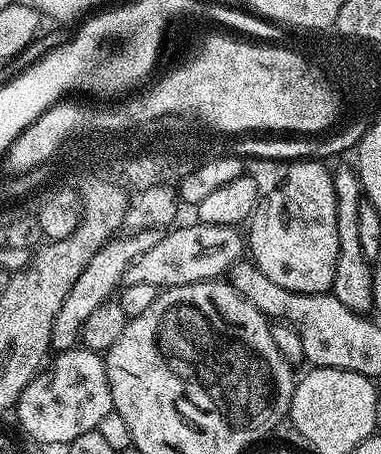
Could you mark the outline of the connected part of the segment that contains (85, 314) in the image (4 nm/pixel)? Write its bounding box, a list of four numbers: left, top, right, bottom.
[52,229,160,350]

